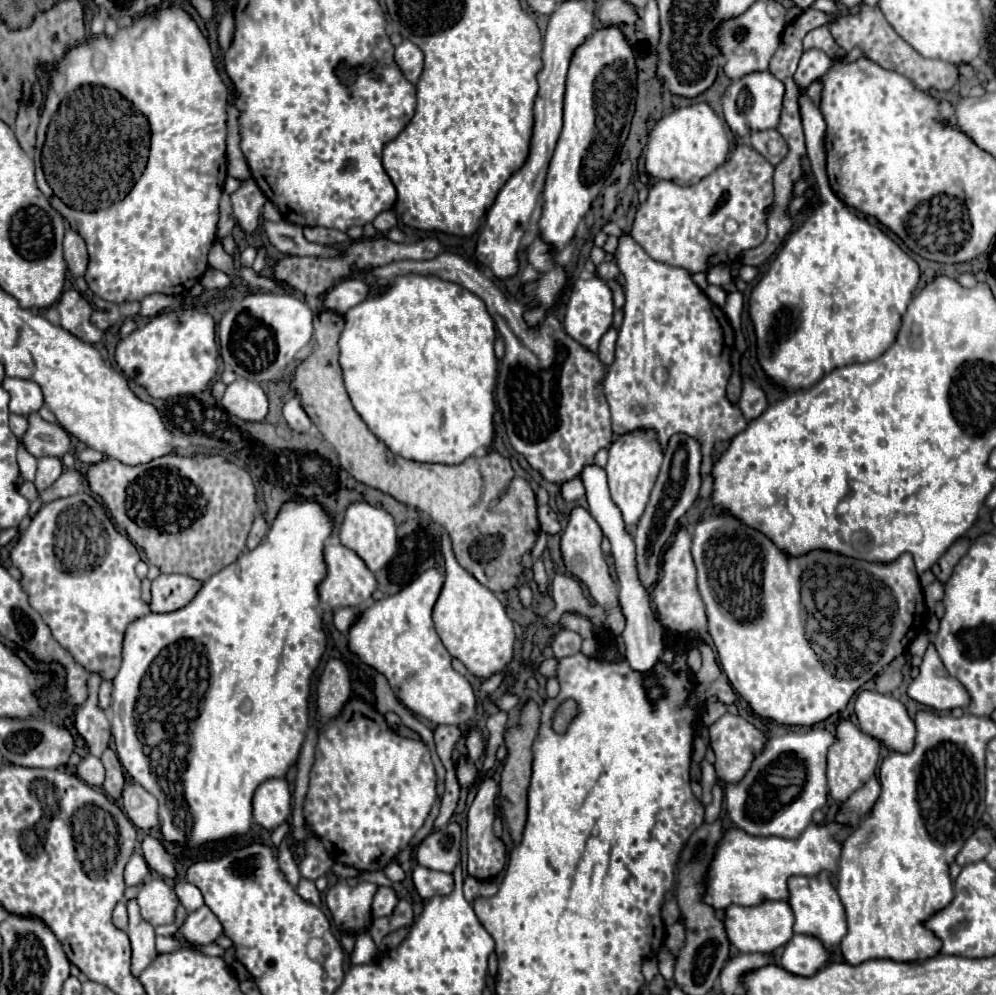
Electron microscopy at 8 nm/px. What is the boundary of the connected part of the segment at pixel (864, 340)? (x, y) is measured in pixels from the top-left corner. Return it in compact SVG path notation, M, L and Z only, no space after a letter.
M817 48L803 50L799 66L795 70L795 84L801 90L799 104L801 104L801 122L805 132L805 146L807 156L811 160L813 176L821 206L787 238L783 248L779 250L775 262L771 262L767 274L759 280L749 296L749 314L755 326L757 336L757 362L763 368L765 376L783 386L787 392L811 388L817 380L829 374L835 366L847 366L855 362L869 362L881 356L897 338L897 328L901 326L901 316L913 298L913 290L919 282L919 266L909 258L885 232L877 226L869 224L865 218L849 212L849 208L833 194L827 172L825 172L825 120L821 110L809 96L805 96L805 88L817 78L821 78L833 60Z

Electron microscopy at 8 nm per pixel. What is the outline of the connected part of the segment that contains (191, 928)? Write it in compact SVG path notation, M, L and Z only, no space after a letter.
M201 906L197 912L189 914L185 922L179 926L179 930L175 932L179 940L191 944L211 944L221 934L223 934L223 926L207 906Z

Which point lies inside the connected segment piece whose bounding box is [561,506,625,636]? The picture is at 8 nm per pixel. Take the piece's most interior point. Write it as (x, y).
(581, 540)

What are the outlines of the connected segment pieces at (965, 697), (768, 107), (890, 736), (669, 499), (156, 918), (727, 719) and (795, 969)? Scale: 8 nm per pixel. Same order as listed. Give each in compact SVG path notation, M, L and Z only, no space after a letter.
M933 644L927 648L921 672L907 688L907 694L913 700L935 710L953 710L953 708L965 710L971 704L969 692L965 692L965 686L959 680L949 676Z
M753 72L739 80L735 80L723 94L723 116L729 128L739 136L745 138L751 132L777 128L781 116L781 102L783 102L783 84L771 72Z
M861 690L855 700L855 714L861 730L883 742L889 750L911 752L915 724L897 698L875 690Z
M677 434L669 438L669 444L665 448L665 458L655 482L655 488L651 492L651 500L637 522L635 530L635 546L637 546L637 570L639 580L645 588L651 588L657 582L659 568L661 568L661 556L665 550L667 540L675 532L681 516L691 508L695 502L699 488L701 488L701 442L693 440L693 436Z
M155 878L149 884L145 884L137 894L137 902L141 906L141 916L153 926L175 922L175 910L179 898L175 890L167 886L161 878Z
M723 714L723 718L719 718L715 724L709 726L709 734L711 734L711 748L715 752L715 772L717 778L729 784L737 784L737 780L741 780L741 776L745 776L745 772L749 770L749 764L753 762L753 756L757 756L757 752L761 752L761 748L765 748L765 732L757 730L751 722L747 722L741 716L735 714Z
M795 934L789 940L789 944L785 946L785 952L781 956L781 966L799 976L813 976L829 960L831 960L831 952L825 952L825 948L821 948L821 940L813 940L813 936L809 936L809 934Z

